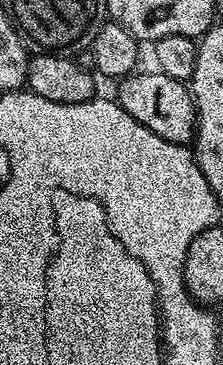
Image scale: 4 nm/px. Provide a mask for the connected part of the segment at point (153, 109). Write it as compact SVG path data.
M134 72L116 83L116 102L131 116L135 116L143 128L151 128L155 136L163 136L163 140L176 146L189 146L197 128L197 108L193 105L190 87L160 72L141 73Z

